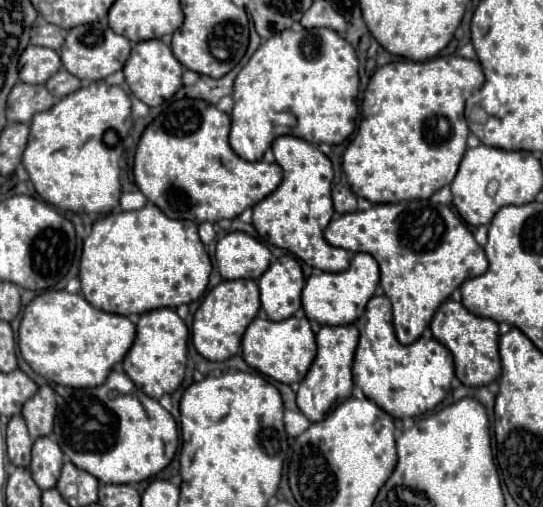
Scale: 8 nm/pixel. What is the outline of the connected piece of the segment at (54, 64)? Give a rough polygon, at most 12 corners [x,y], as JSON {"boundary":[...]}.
{"boundary":[[28,45],[18,61],[20,81],[44,85],[62,61],[48,47]]}

